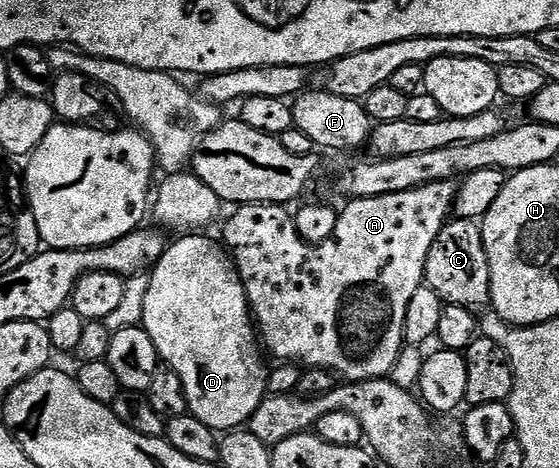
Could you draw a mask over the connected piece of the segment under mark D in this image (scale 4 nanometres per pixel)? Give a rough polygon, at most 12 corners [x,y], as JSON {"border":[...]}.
{"border":[[182,234],[141,327],[189,415],[241,429],[268,367],[238,267]]}

